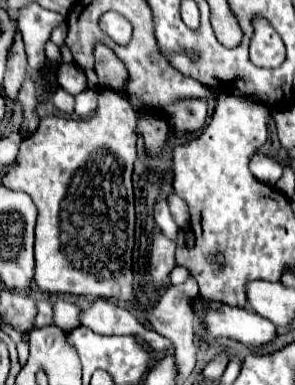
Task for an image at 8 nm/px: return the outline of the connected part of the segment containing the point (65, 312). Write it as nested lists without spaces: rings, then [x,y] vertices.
[[[60,299],[60,304],[54,307],[53,312],[53,324],[55,326],[59,326],[63,330],[75,330],[77,326],[81,326],[81,322],[79,322],[81,310],[68,300]]]

